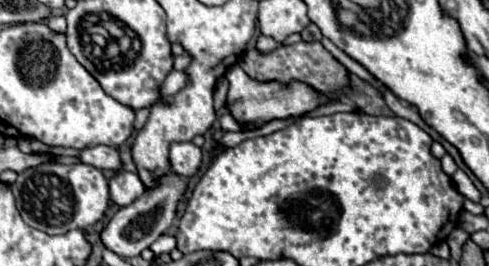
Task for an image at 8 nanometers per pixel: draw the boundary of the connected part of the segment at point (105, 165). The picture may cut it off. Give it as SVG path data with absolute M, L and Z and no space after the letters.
M95 145L95 147L85 147L79 151L79 161L93 165L97 169L121 169L121 159L117 149L107 147L107 145Z

